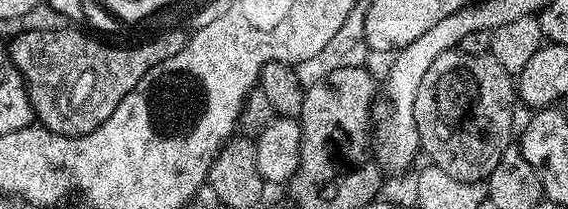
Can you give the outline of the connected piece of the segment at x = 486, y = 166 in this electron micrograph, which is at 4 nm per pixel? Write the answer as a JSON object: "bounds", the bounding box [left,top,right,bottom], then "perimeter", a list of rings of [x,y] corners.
{"bounds":[415,49,515,181],"perimeter":[[[448,49],[431,67],[427,67],[427,75],[423,75],[423,83],[419,83],[419,91],[415,91],[415,127],[419,131],[421,148],[424,156],[429,156],[428,160],[435,167],[447,171],[447,175],[452,175],[454,179],[463,179],[464,181],[485,181],[499,167],[499,159],[503,159],[503,151],[507,151],[514,144],[515,129],[513,133],[513,97],[515,101],[515,81],[514,78],[488,52],[484,53],[465,53],[462,49]]]}

